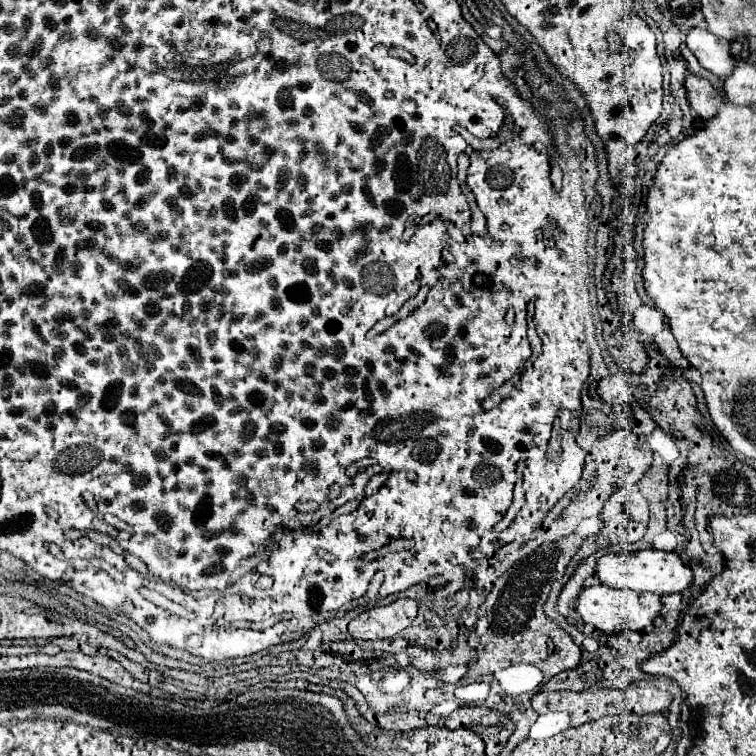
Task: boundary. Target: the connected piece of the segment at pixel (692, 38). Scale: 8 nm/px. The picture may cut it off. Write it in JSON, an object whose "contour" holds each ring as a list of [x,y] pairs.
{"contour":[[[703,27],[689,29],[687,47],[693,51],[703,69],[717,75],[719,79],[731,75],[737,59],[731,55],[731,41],[711,35]]]}

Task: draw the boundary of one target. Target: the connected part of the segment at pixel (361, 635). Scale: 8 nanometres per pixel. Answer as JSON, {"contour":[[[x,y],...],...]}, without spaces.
{"contour":[[[397,599],[389,605],[369,609],[349,623],[353,639],[387,639],[403,631],[417,617],[413,599]]]}

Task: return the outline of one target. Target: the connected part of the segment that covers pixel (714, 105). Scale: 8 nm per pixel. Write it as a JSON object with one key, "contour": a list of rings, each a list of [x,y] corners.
{"contour":[[[689,75],[685,87],[687,87],[687,99],[701,119],[711,119],[717,115],[723,97],[707,79]]]}

